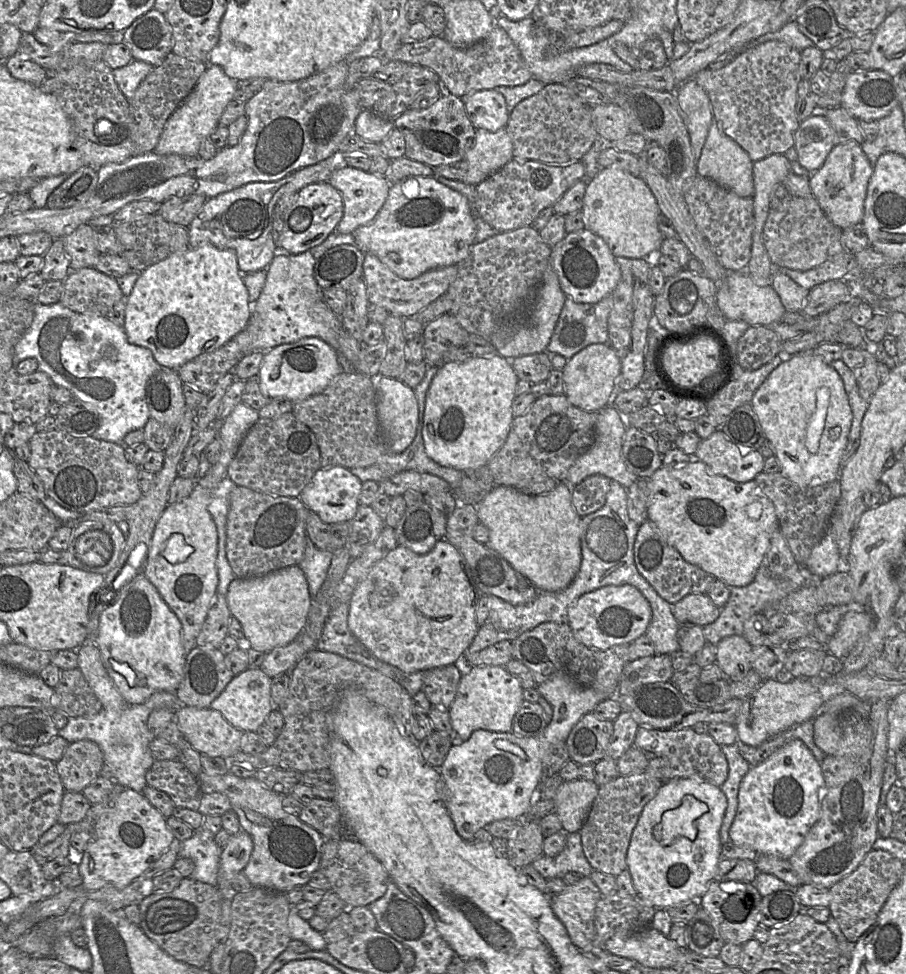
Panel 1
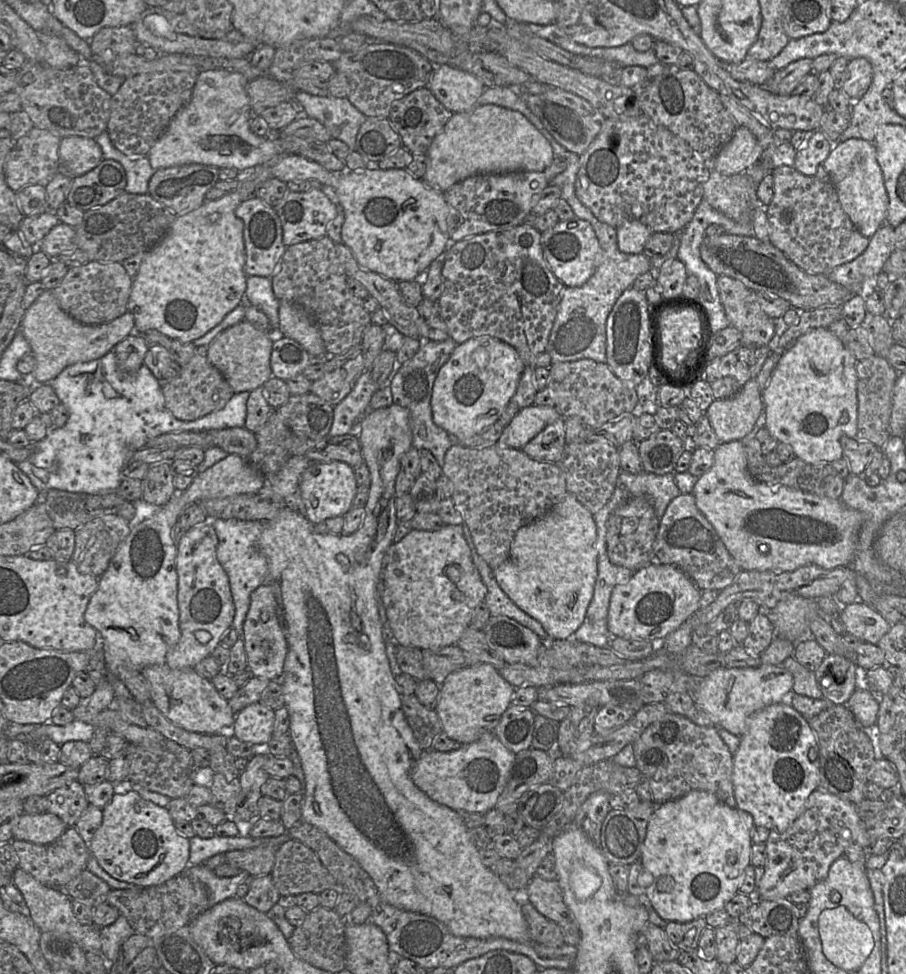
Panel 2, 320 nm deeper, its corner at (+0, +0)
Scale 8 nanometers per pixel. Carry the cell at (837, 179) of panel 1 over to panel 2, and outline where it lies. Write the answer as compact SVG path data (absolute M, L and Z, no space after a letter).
M851 138L837 142L822 163L837 192L843 211L854 227L865 237L872 237L885 223L889 205L883 174L877 161L874 142Z

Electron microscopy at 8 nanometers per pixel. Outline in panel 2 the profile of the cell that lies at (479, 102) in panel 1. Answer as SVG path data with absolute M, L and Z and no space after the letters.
M447 64L434 67L426 87L453 113L467 112L476 107L486 88L475 75Z

